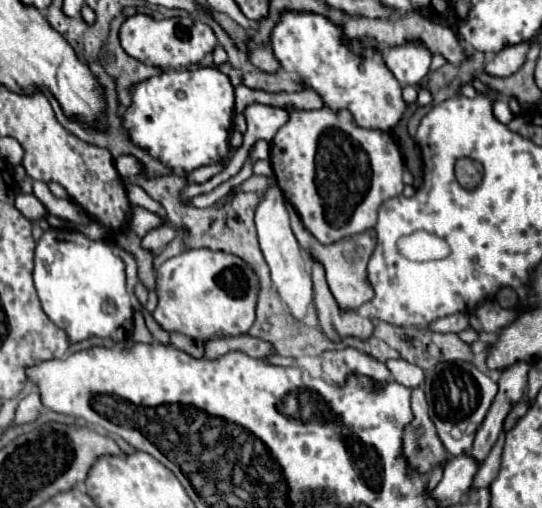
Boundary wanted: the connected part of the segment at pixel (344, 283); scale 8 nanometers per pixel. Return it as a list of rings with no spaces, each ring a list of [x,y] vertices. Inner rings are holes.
[[[292,215],[292,231],[302,247],[302,251],[314,259],[318,259],[324,269],[326,269],[326,281],[330,285],[330,291],[334,293],[338,305],[342,309],[358,309],[362,303],[370,301],[374,297],[374,289],[368,281],[368,273],[366,273],[366,265],[368,265],[368,259],[376,247],[376,231],[374,229],[368,229],[366,233],[362,235],[356,235],[356,237],[350,237],[350,239],[342,239],[338,243],[332,243],[332,245],[322,245],[318,243],[302,225],[300,217],[298,215]]]

